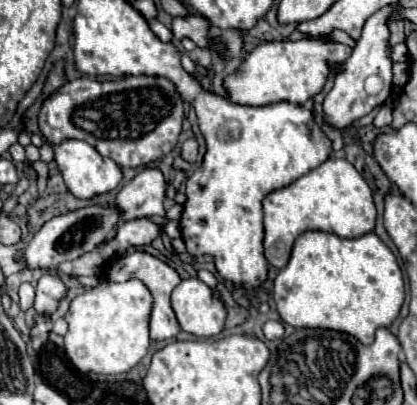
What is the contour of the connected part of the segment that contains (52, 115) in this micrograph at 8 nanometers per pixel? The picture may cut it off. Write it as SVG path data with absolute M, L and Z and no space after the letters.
M87 77L61 85L49 95L39 109L39 131L51 145L59 145L65 139L81 139L93 145L103 157L111 157L121 167L145 167L163 155L167 155L181 133L183 101L175 91L175 85L163 77L123 77L117 81L91 81Z

